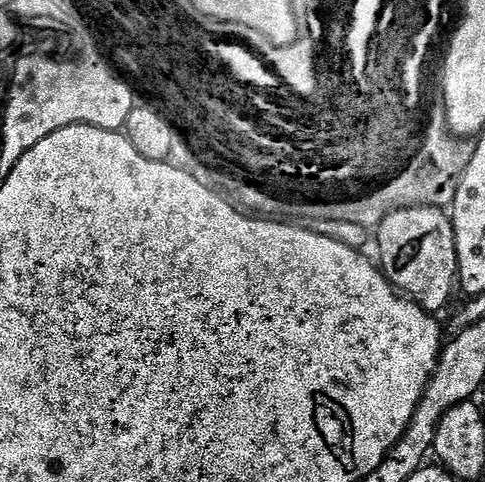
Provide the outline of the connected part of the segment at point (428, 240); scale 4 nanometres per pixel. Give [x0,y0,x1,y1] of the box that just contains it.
[376,206,458,312]

